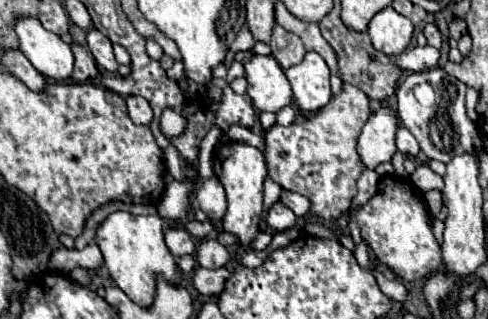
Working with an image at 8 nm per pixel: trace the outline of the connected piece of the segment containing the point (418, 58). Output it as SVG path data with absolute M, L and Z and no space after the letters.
M432 45L414 47L404 51L402 55L396 55L396 65L408 71L426 71L426 69L438 67L438 61L440 61L440 49Z

